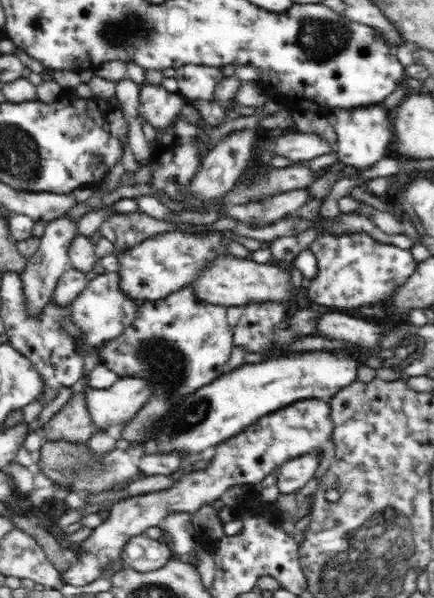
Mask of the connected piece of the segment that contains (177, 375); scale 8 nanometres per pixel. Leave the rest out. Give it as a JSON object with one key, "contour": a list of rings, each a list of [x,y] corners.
{"contour":[[[182,287],[162,300],[143,302],[131,325],[127,326],[122,334],[101,346],[99,352],[101,362],[119,378],[126,376],[154,378],[154,392],[152,392],[154,398],[148,398],[146,406],[130,419],[130,424],[121,432],[122,440],[134,446],[142,446],[154,436],[154,428],[160,426],[174,407],[177,408],[177,404],[183,401],[182,398],[188,397],[186,394],[192,394],[223,375],[224,363],[228,362],[233,348],[233,328],[226,321],[226,311],[226,306],[199,300],[192,287]]]}

